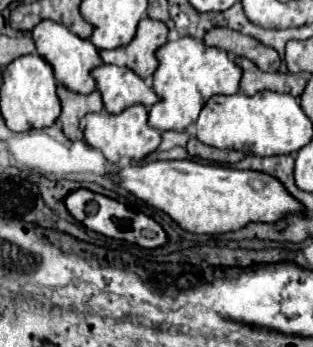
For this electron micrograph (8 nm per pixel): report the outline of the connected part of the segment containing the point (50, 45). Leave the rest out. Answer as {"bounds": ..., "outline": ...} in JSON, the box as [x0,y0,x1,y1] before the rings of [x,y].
{"bounds":[32,20,102,94],"outline":[[[42,20],[32,30],[32,38],[34,38],[34,44],[36,44],[36,52],[44,60],[48,60],[48,64],[52,64],[54,76],[62,86],[66,86],[68,90],[78,92],[78,94],[90,94],[90,92],[96,90],[96,80],[90,76],[90,72],[94,68],[98,68],[102,64],[102,60],[100,60],[96,46],[90,40],[76,36],[64,24],[58,24],[58,22],[52,22],[52,20]]]}

